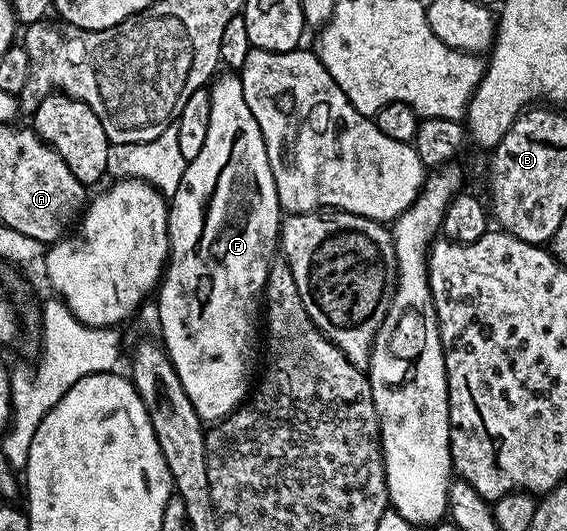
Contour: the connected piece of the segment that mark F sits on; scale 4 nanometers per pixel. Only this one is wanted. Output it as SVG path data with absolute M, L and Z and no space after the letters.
M238 74L222 75L209 87L211 108L205 145L201 145L197 157L189 160L183 183L169 199L167 232L171 253L157 288L162 346L177 369L193 409L207 425L218 423L248 398L251 370L255 367L255 330L261 327L261 296L277 255L281 226L277 185L263 134L249 109L249 101L245 101L242 78Z

